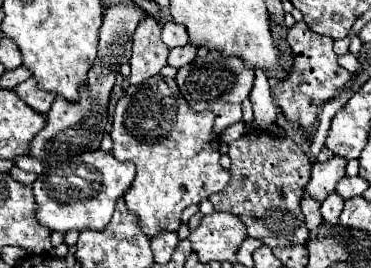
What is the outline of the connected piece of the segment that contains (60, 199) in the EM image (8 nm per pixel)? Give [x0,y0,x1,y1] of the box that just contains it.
[33,150,135,234]

